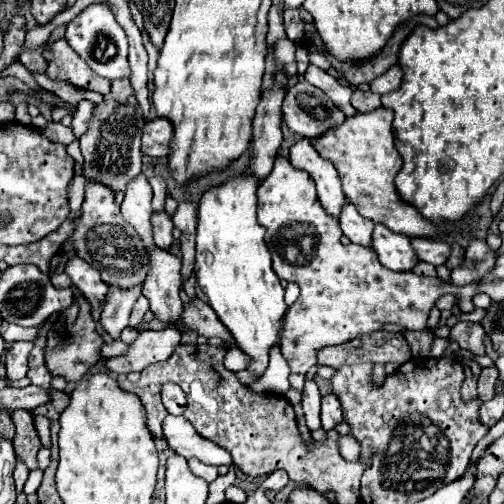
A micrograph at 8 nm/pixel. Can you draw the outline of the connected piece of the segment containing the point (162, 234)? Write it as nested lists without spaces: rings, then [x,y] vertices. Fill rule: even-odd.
[[[162,212],[162,214],[154,214],[152,216],[152,228],[154,228],[154,244],[162,250],[170,250],[172,246],[172,230],[174,224],[172,220]]]

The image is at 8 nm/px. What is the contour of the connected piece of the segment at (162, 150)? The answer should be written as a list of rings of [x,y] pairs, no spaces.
[[[154,118],[144,124],[142,134],[142,152],[154,158],[166,156],[170,152],[170,140],[172,140],[172,122],[168,118]]]

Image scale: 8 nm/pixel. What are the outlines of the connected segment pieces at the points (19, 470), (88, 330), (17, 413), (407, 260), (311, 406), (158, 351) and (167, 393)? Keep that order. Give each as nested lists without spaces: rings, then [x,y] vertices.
[[[18,460],[16,468],[14,468],[14,482],[16,482],[16,492],[18,492],[18,494],[22,494],[24,484],[26,484],[26,480],[28,480],[28,474],[30,474],[30,470]]]
[[[74,290],[74,296],[80,302],[80,314],[76,318],[76,324],[64,338],[70,340],[70,344],[60,342],[58,348],[48,352],[46,366],[54,376],[60,374],[66,380],[78,382],[88,372],[88,368],[100,360],[100,350],[104,346],[104,340],[96,332],[92,306],[88,304],[88,300],[78,290]]]
[[[14,410],[12,422],[16,426],[16,436],[14,436],[16,454],[30,470],[36,470],[38,468],[36,452],[42,448],[42,444],[40,444],[40,438],[38,438],[30,410]]]
[[[374,224],[372,250],[376,252],[378,260],[390,270],[408,272],[418,262],[416,252],[410,246],[410,238],[384,228],[384,224]]]
[[[306,380],[304,392],[302,392],[302,408],[304,408],[304,418],[306,426],[310,430],[318,430],[320,426],[320,392],[314,380]]]
[[[144,330],[132,342],[130,350],[122,356],[110,358],[108,368],[116,374],[142,372],[146,366],[164,362],[172,354],[172,348],[180,346],[180,332],[164,332],[164,330]]]
[[[166,382],[162,386],[162,402],[170,414],[182,414],[186,410],[186,394],[178,384]]]

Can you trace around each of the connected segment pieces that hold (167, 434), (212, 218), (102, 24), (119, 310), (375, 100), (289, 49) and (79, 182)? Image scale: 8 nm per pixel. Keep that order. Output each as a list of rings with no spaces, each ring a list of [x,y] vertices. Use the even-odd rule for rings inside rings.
[[[166,416],[164,438],[184,458],[198,458],[200,462],[212,466],[232,464],[232,456],[228,456],[228,450],[220,448],[212,440],[202,438],[184,416]]]
[[[240,172],[230,182],[208,188],[198,204],[198,228],[196,228],[196,260],[194,272],[198,286],[208,298],[208,304],[214,308],[224,326],[232,332],[240,350],[252,356],[250,370],[258,376],[264,374],[268,366],[268,350],[278,342],[280,318],[286,312],[284,304],[284,288],[280,286],[280,278],[272,270],[272,260],[268,246],[264,242],[264,226],[256,220],[256,188],[260,180],[252,172]]]
[[[94,2],[90,6],[86,6],[72,22],[66,24],[66,42],[70,44],[70,48],[86,60],[86,64],[104,78],[116,80],[116,78],[128,78],[130,70],[128,70],[128,38],[124,36],[124,30],[120,28],[120,24],[116,24],[116,18],[112,16],[112,12],[108,12],[108,6],[104,2]],[[116,48],[116,52],[110,56],[108,50]]]
[[[110,286],[108,288],[108,296],[102,306],[100,322],[114,340],[118,340],[120,332],[128,326],[130,310],[132,310],[134,302],[138,300],[138,296],[142,294],[140,290],[142,290],[142,286],[136,286],[136,288]]]
[[[356,90],[352,94],[352,106],[358,110],[358,112],[372,112],[376,108],[380,108],[380,94],[374,94],[374,92],[364,92],[364,90]]]
[[[284,38],[284,40],[278,40],[276,46],[274,46],[274,52],[276,52],[276,58],[282,62],[282,64],[288,64],[288,62],[294,62],[296,60],[296,42]]]
[[[78,172],[72,180],[72,186],[68,190],[68,198],[70,198],[70,210],[80,210],[82,202],[84,202],[84,176]]]

